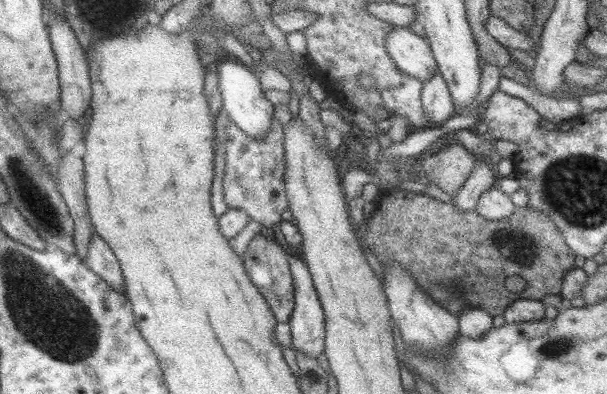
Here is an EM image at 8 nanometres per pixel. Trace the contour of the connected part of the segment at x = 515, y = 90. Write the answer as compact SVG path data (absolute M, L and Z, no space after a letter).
M503 75L499 81L499 90L512 97L519 97L529 103L542 117L555 122L563 122L581 115L579 101L545 96L532 85L524 86Z

